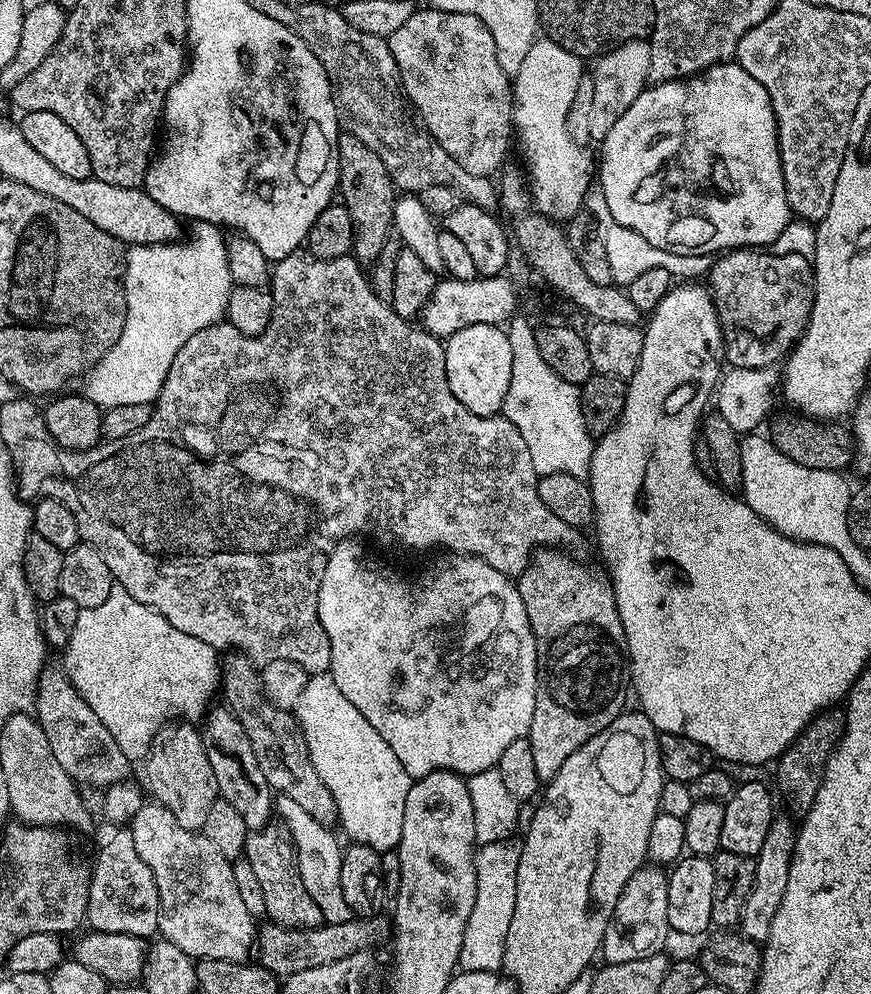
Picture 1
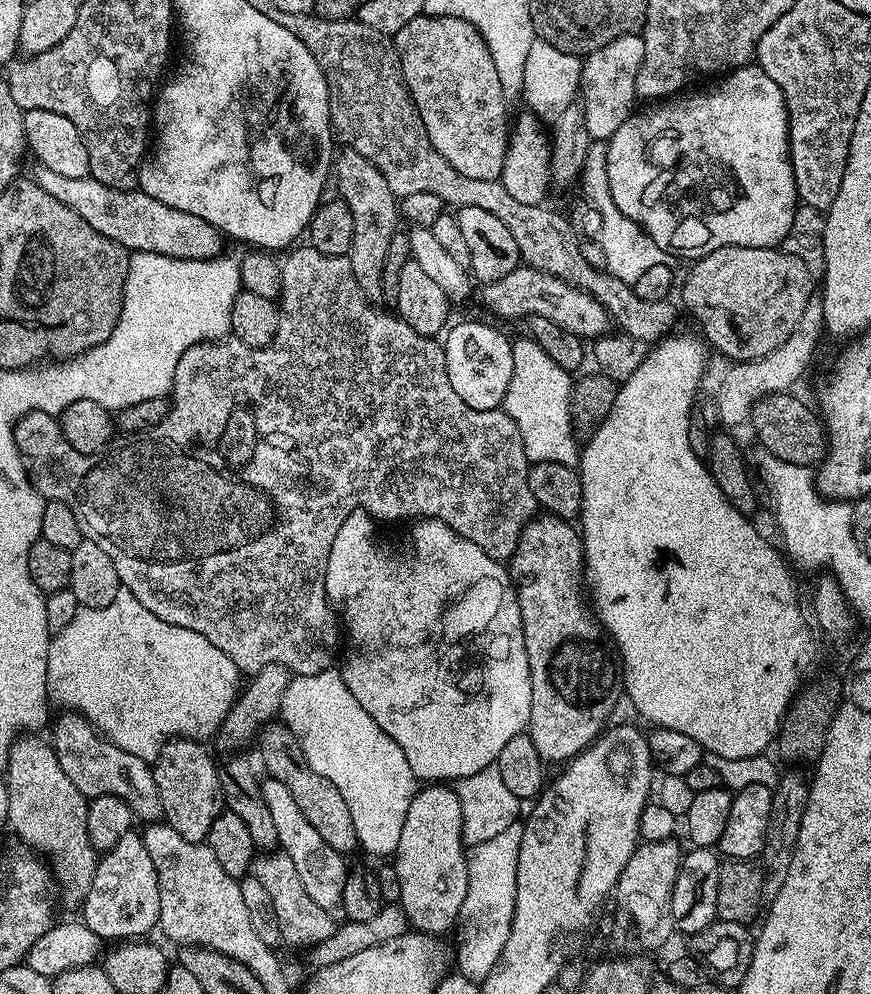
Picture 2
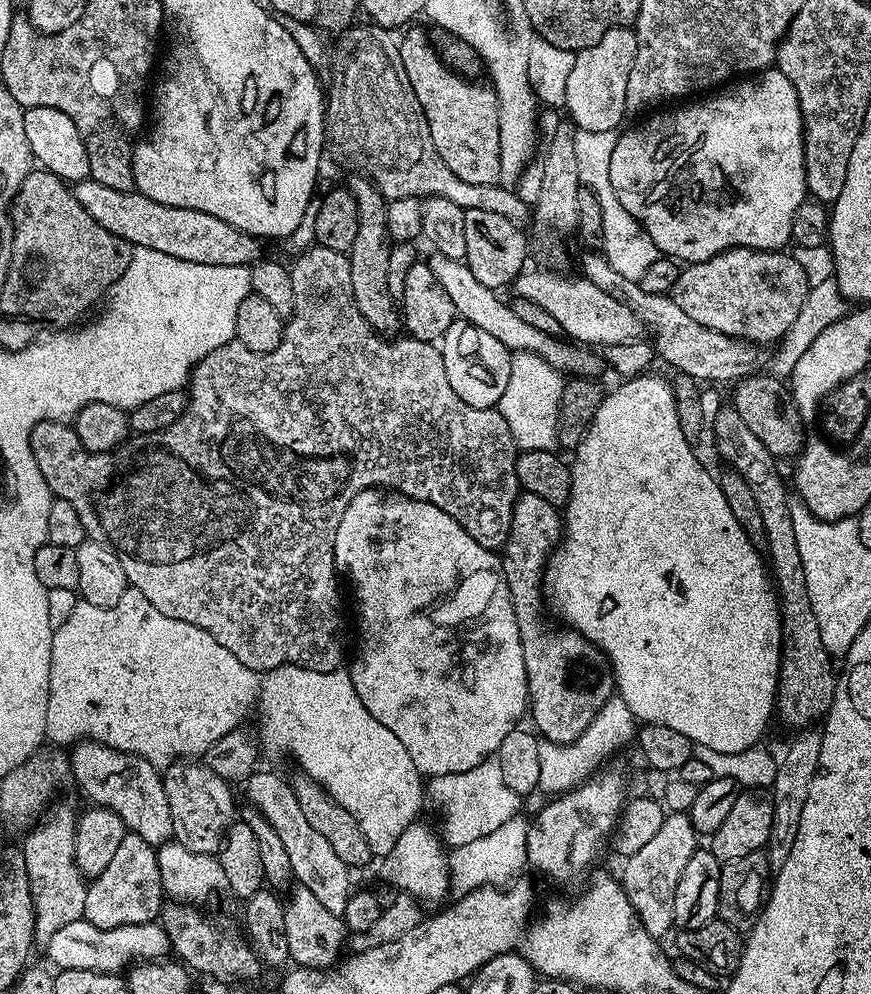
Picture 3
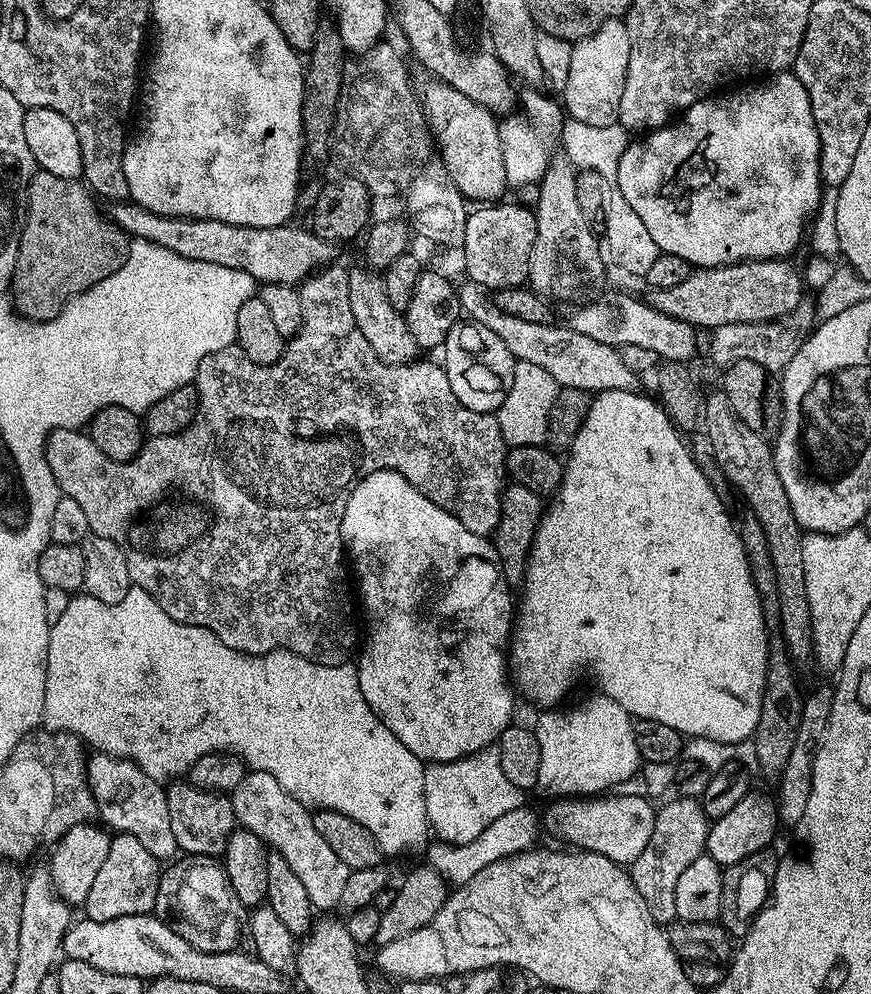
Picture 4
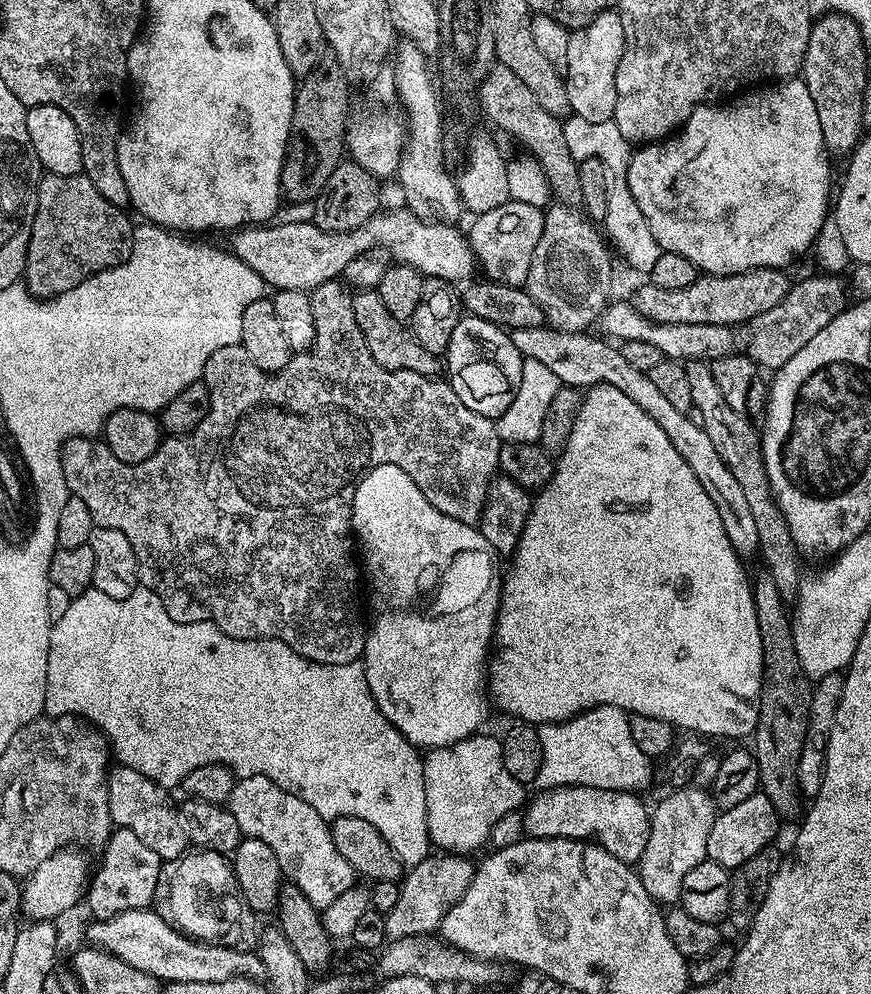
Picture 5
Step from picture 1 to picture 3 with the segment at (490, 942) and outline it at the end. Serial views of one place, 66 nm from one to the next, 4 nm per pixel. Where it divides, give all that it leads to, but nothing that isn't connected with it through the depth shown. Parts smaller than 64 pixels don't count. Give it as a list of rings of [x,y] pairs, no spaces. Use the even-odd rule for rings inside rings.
[[[523,815],[510,818],[510,822],[502,822],[498,830],[493,830],[490,834],[485,834],[483,838],[478,838],[478,842],[470,842],[466,846],[451,849],[448,857],[450,884],[457,897],[470,894],[479,888],[504,886],[519,877],[516,875],[528,864],[526,836],[529,821],[524,819]]]

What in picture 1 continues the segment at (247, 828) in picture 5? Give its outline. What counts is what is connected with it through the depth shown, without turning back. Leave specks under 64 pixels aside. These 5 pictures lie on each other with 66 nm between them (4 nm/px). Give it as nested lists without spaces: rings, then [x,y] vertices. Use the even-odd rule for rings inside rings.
[[[277,795],[274,800],[274,812],[279,823],[290,834],[292,844],[296,848],[298,870],[302,874],[302,886],[306,886],[306,894],[314,898],[318,910],[322,910],[322,918],[326,924],[337,924],[353,919],[350,906],[346,906],[346,898],[342,898],[342,844],[336,841],[333,829],[327,824],[314,822],[302,806],[297,806],[291,798]]]

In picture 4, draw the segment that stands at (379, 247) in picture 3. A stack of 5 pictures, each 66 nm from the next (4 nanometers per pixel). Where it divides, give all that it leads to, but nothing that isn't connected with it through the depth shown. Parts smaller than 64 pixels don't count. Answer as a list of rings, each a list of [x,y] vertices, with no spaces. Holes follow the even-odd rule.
[[[367,267],[352,268],[348,273],[350,282],[350,314],[354,314],[354,322],[358,322],[358,330],[362,330],[362,338],[370,342],[370,350],[378,354],[378,358],[387,364],[410,364],[421,355],[422,350],[414,342],[414,334],[410,334],[410,326],[404,321],[403,312],[390,306],[390,298],[386,298],[386,286],[383,275],[369,270]]]

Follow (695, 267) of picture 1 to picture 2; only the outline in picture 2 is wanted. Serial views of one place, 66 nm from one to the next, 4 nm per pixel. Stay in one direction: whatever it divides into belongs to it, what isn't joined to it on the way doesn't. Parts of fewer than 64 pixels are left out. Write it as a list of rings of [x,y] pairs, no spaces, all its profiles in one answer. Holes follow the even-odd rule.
[[[589,143],[584,165],[578,175],[578,185],[580,184],[581,190],[584,191],[581,192],[583,199],[591,202],[598,210],[598,214],[602,214],[602,247],[606,254],[604,268],[614,278],[620,278],[622,282],[632,285],[638,282],[638,277],[641,276],[640,272],[632,276],[632,268],[646,270],[653,266],[662,266],[669,263],[670,257],[660,249],[658,242],[654,242],[654,238],[647,236],[635,222],[626,218],[626,214],[622,214],[622,210],[618,210],[618,206],[614,206],[614,198],[610,194],[610,178],[606,174],[607,157],[607,143]],[[640,256],[652,256],[652,260],[640,260]],[[656,256],[660,256],[660,260],[656,260]],[[632,260],[640,260],[640,264],[632,264]]]

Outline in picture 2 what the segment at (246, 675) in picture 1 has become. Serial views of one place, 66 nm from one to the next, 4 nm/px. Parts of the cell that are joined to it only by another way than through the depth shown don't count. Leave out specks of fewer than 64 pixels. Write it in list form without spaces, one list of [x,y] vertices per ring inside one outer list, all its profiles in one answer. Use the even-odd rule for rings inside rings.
[[[269,722],[259,729],[258,744],[260,740],[260,756],[264,759],[264,768],[271,779],[282,782],[286,790],[290,790],[290,795],[294,802],[298,802],[298,810],[306,814],[306,822],[318,830],[318,834],[326,842],[326,846],[334,846],[341,854],[357,851],[358,841],[354,830],[354,818],[350,818],[350,810],[338,794],[338,786],[330,782],[322,774],[318,774],[306,762],[306,754],[294,738],[292,731],[283,722]]]

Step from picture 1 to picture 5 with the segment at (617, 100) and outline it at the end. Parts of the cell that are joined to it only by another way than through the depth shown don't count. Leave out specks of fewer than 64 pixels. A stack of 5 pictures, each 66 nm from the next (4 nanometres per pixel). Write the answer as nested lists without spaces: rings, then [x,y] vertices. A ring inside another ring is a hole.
[[[609,10],[598,14],[586,26],[569,31],[566,42],[566,66],[562,69],[564,85],[570,94],[571,115],[581,116],[590,122],[606,122],[612,119],[616,105],[616,75],[618,62],[624,53],[624,31],[619,11]]]

